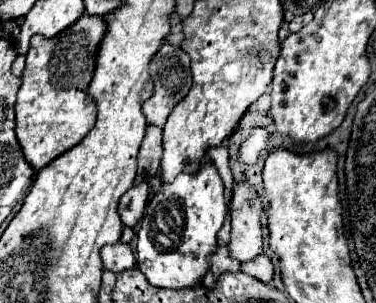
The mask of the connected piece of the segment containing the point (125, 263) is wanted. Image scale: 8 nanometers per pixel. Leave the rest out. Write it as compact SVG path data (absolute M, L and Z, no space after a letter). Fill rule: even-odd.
M117 241L113 245L105 245L101 249L101 259L103 259L105 269L109 269L113 273L119 273L119 271L135 265L135 255L131 251L131 245L123 243L123 241Z

